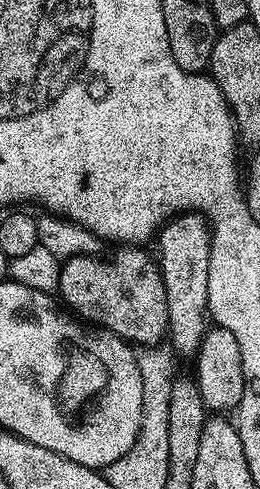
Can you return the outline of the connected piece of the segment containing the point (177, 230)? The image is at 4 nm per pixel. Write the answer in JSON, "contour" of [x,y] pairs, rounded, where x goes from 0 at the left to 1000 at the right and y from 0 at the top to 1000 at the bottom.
{"contour":[[[704,434],[658,442],[600,476],[600,530],[623,550],[623,575],[646,609],[646,703],[673,722],[758,730],[762,712],[800,677],[800,609],[808,579],[808,493],[815,466],[788,442]]]}

